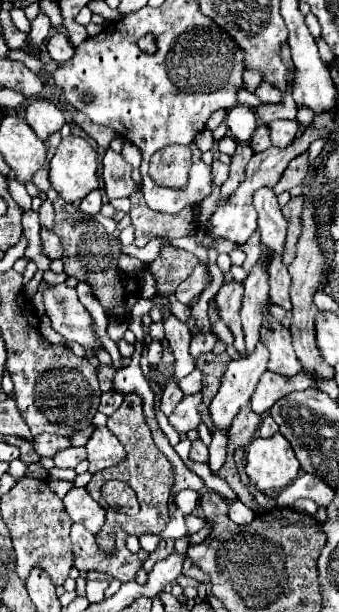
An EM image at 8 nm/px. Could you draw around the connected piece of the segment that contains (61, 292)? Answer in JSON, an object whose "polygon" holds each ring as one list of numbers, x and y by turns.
{"polygon":[[65,284,49,286,43,294,43,302,53,330,57,330,65,342,81,344,87,356,95,356,97,350,103,348,93,330,93,318,79,302,75,288]]}

